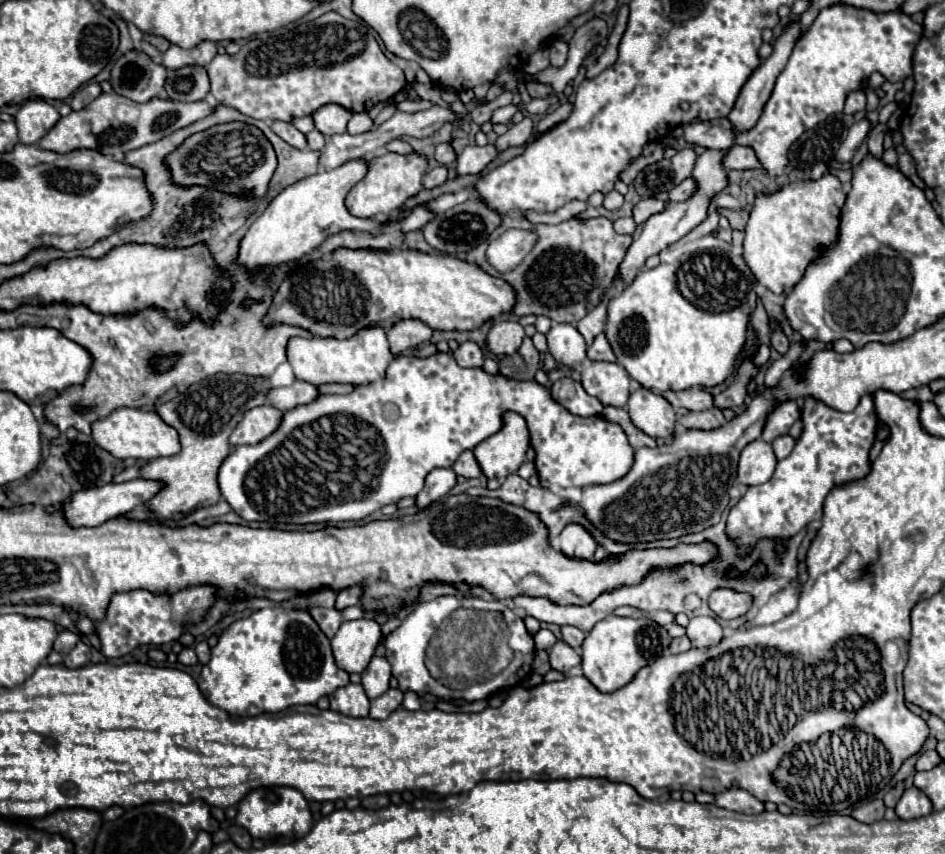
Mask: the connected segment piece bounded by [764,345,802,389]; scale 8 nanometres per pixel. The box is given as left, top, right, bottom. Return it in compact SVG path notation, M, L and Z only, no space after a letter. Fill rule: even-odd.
M790 345L790 351L788 351L782 359L774 361L774 363L768 367L768 371L766 371L766 379L764 379L764 385L766 385L768 389L776 387L776 383L782 379L784 371L790 367L790 363L800 355L800 351L802 351L802 345Z

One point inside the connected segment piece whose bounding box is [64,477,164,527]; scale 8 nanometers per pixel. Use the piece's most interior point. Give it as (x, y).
(91, 507)

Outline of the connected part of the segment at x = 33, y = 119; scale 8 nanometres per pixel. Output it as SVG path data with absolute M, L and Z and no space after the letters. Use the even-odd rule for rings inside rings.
M30 99L14 117L18 139L24 145L34 145L58 123L58 119L60 113L52 105L46 105L42 99Z

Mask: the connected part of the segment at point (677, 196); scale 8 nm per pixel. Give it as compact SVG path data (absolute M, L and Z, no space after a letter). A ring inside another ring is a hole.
M688 177L676 189L670 191L670 201L686 201L688 197L692 197L692 193L696 193L696 181Z

